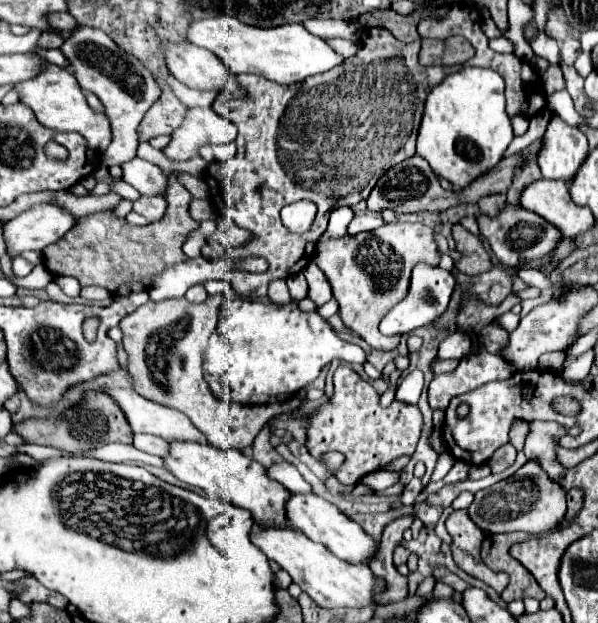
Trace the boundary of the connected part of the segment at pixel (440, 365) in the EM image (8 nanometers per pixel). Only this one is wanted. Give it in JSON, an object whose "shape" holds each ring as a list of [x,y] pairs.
{"shape":[[[436,356],[436,358],[432,360],[430,368],[432,368],[434,374],[444,374],[444,372],[452,372],[452,370],[456,370],[458,362],[460,362],[460,360],[440,360],[440,358]]]}

